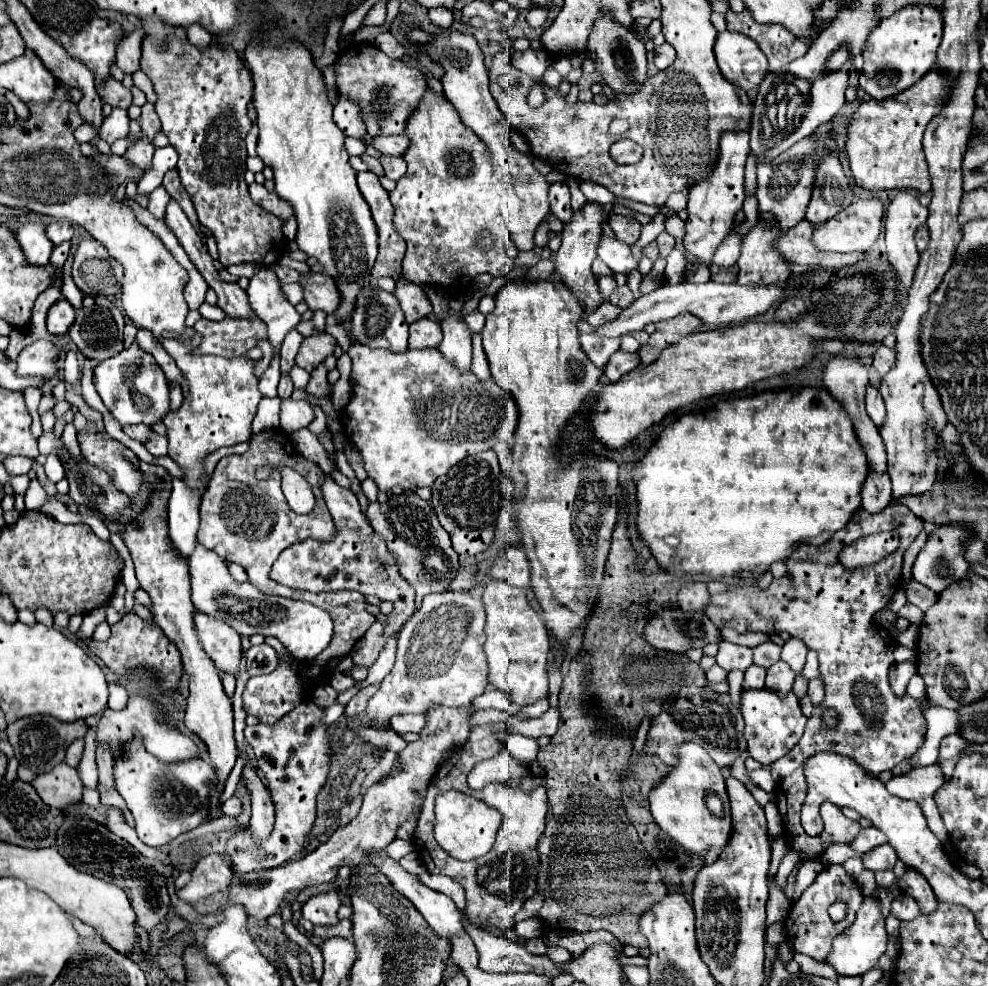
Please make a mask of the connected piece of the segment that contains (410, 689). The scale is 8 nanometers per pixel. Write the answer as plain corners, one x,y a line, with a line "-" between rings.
441,592
425,596
421,608
405,622
399,632
397,642
397,660
393,670
385,676
379,690
371,696
365,718
371,728
377,728
377,722
389,724
397,714
407,712
427,712
431,706
469,706
471,698
487,690
487,658
483,652
485,644
485,606
471,592

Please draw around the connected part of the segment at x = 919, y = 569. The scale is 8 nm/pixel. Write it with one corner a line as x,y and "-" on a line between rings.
943,524
941,528
937,528
923,546
923,550
917,554
917,560
913,564
913,578
937,594
949,584
961,580
963,574
969,570
969,564
963,560
963,540
969,536
969,530
961,530
961,526

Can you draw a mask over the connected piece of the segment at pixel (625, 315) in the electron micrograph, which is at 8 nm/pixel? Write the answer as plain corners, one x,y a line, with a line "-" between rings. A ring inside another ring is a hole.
683,282
683,284
675,284
675,286
661,284
655,292
641,296
629,308
625,308
615,322
609,322
609,326
597,328
597,332
605,334
605,336
623,336
627,332
641,330
649,322
675,318
685,312
697,316
705,324
715,324
715,326
739,324
739,322
745,322
745,320
765,312
771,304
775,304
783,296
787,296
785,286
787,286
785,282
773,284
773,286
739,286
739,284
719,284
719,282
705,282
705,284

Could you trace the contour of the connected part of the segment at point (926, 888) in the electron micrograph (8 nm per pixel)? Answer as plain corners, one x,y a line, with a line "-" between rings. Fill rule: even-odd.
909,868
907,874
905,874
901,880
897,880
897,882
899,882
899,886
901,886
901,890
903,890
905,894
909,894
909,896
915,898
915,902
917,902
919,908
921,908
921,914
931,914
931,912
937,910
939,900
937,900
937,896
933,894
929,882
927,882
921,874
917,874
917,870
913,872
913,870

